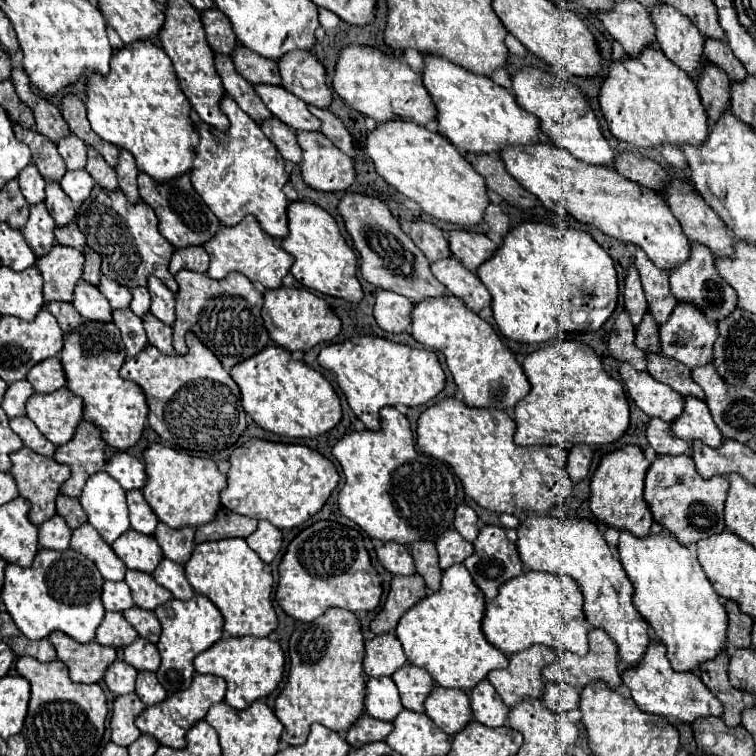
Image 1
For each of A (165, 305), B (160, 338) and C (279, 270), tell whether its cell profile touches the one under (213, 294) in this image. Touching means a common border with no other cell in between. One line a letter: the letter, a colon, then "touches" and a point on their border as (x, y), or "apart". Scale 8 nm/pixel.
A: touches (175, 309)
B: touches (171, 340)
C: touches (237, 271)

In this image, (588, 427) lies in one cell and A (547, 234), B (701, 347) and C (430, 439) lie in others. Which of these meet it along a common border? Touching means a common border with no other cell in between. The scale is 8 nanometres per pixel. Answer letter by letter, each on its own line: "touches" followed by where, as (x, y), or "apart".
A: touches (555, 340)
B: apart
C: touches (532, 444)

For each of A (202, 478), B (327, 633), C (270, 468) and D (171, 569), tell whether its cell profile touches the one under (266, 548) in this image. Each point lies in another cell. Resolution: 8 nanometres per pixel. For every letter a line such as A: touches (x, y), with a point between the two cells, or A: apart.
A: apart
B: apart
C: touches (271, 523)
D: apart

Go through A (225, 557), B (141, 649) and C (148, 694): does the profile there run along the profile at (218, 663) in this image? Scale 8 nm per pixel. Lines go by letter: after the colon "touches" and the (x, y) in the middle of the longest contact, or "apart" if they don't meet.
A: touches (246, 635)
B: apart
C: apart

